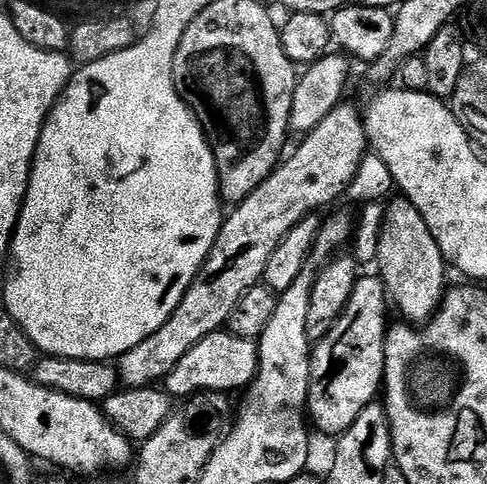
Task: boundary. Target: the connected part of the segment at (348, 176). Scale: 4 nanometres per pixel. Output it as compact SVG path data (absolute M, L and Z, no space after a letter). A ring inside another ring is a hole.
M348 104L336 106L331 116L323 120L323 124L310 130L300 141L297 151L293 155L290 153L273 171L271 177L263 184L259 184L255 192L251 192L251 196L236 203L234 210L237 211L222 221L221 231L215 240L213 251L209 253L209 259L201 266L201 272L191 284L191 288L187 288L179 308L171 312L171 320L167 320L167 324L163 324L159 332L147 336L143 344L135 344L131 352L116 359L115 365L122 387L138 390L160 383L173 371L175 364L179 364L179 360L183 360L183 356L187 356L187 352L191 352L191 348L199 344L199 340L218 333L228 323L231 312L235 312L239 300L243 300L243 296L247 296L247 292L264 279L267 260L271 260L271 252L279 248L283 236L287 236L287 232L291 232L291 228L295 228L299 220L316 215L320 206L329 206L337 197L341 198L357 177L361 162L367 158L367 151L370 149L362 111Z

